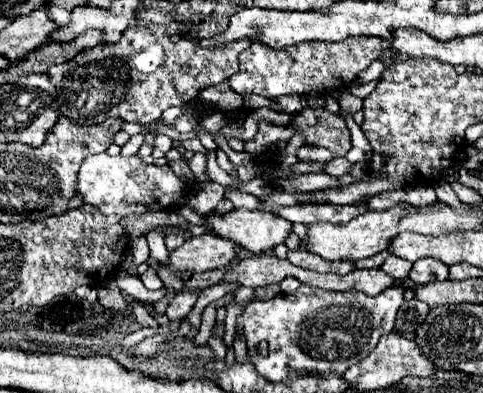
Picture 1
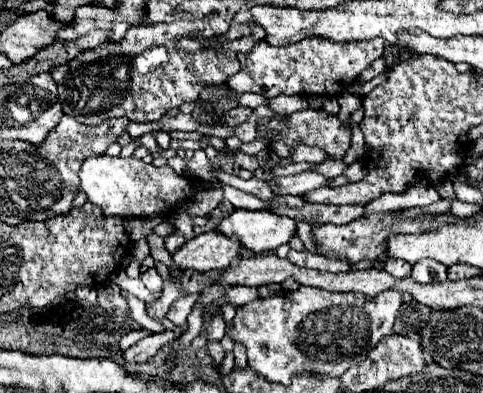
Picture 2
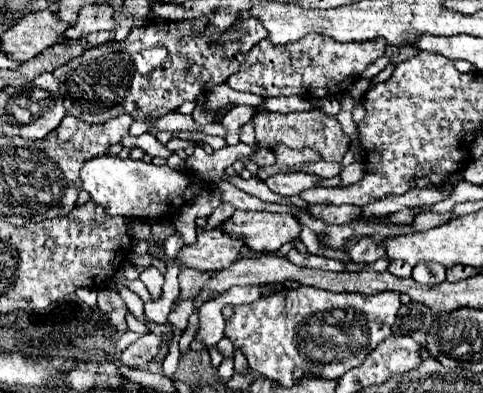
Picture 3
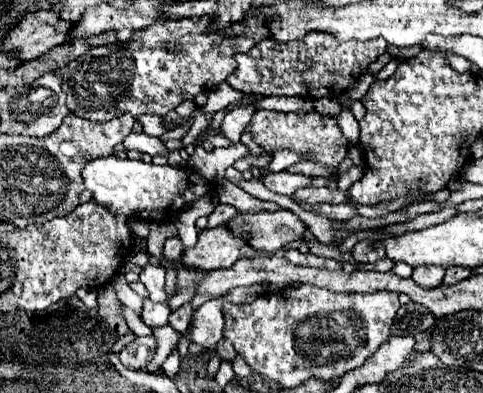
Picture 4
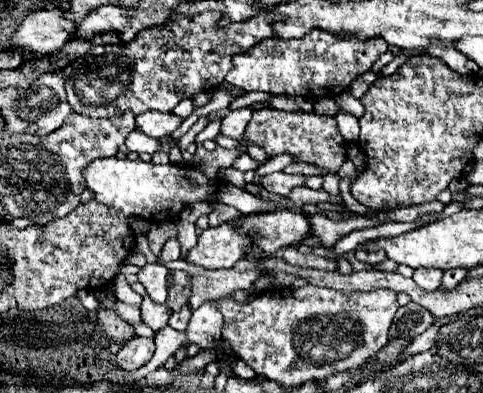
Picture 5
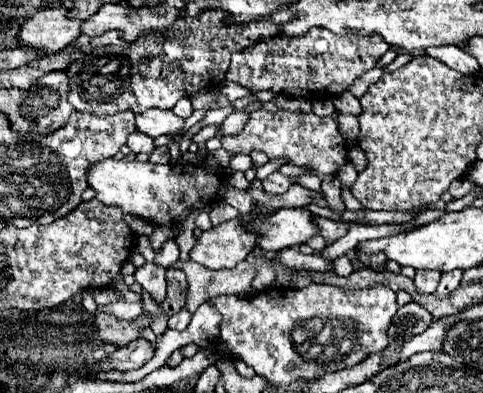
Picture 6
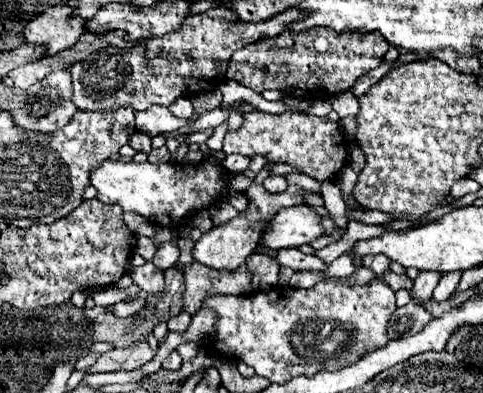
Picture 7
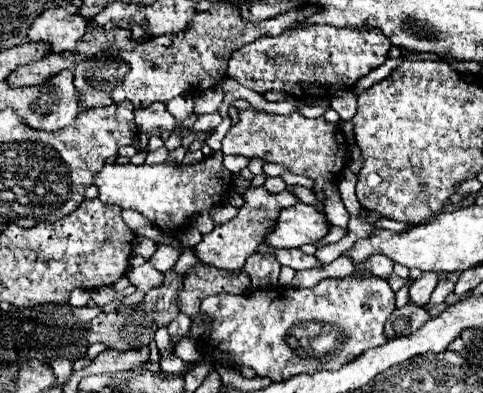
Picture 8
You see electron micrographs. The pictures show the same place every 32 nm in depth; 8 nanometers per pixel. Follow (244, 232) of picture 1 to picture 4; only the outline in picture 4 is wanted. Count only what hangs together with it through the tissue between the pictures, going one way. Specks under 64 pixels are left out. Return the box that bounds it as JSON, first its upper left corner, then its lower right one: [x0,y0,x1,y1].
[228,210,306,254]

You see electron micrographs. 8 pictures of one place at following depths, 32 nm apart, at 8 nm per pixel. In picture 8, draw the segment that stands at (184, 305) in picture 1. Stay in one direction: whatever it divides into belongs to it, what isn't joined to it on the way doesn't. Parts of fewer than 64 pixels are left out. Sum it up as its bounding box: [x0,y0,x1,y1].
[168,314,192,338]

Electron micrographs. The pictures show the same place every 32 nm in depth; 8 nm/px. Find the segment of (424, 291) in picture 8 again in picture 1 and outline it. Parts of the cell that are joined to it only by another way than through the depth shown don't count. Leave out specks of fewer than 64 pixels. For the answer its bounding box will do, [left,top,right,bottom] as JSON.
[410,258,448,284]

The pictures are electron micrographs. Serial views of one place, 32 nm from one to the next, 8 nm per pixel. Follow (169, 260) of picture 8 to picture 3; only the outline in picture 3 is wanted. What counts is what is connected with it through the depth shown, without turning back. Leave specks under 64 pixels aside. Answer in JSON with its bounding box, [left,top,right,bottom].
[164,234,184,260]

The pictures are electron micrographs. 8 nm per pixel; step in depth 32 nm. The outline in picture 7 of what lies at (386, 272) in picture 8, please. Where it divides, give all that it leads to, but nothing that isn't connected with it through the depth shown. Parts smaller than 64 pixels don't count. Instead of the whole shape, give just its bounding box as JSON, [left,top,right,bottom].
[366,254,390,276]

